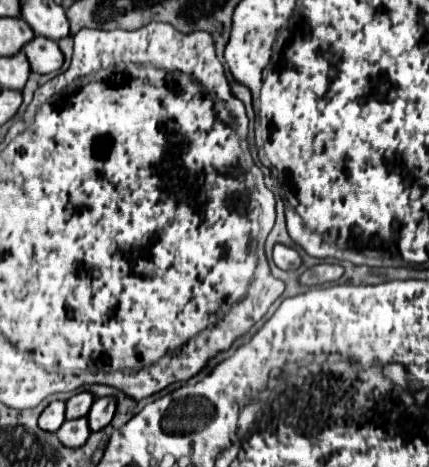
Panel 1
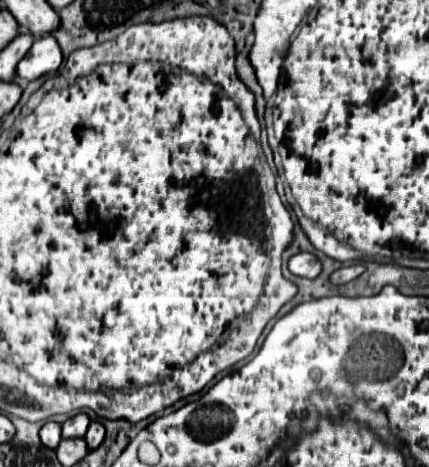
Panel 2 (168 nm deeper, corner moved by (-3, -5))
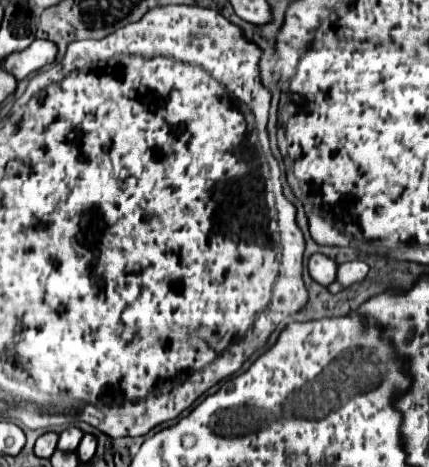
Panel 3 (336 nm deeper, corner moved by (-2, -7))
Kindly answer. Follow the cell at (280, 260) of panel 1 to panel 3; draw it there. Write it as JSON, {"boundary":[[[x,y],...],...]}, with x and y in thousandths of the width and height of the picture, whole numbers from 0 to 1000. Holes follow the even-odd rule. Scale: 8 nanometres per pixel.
{"boundary":[[[734,542],[725,546],[720,555],[720,589],[753,615],[772,610],[781,602],[781,589],[786,589],[786,563],[753,546],[753,542]]]}

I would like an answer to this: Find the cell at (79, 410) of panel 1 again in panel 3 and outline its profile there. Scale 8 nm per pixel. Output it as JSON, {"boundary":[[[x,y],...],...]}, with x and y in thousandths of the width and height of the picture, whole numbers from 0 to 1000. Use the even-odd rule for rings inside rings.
{"boundary":[[[161,914],[161,919],[152,919],[152,923],[138,931],[133,961],[138,961],[138,966],[175,966],[179,953],[184,953],[184,944],[189,944],[189,936],[193,936],[189,919]]]}

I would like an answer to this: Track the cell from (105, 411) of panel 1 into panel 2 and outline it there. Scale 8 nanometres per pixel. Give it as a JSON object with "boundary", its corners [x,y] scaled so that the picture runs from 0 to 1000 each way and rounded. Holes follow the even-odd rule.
{"boundary":[[[214,901],[205,914],[205,927],[200,927],[205,961],[224,961],[238,949],[238,940],[242,940],[242,910],[228,901]]]}

